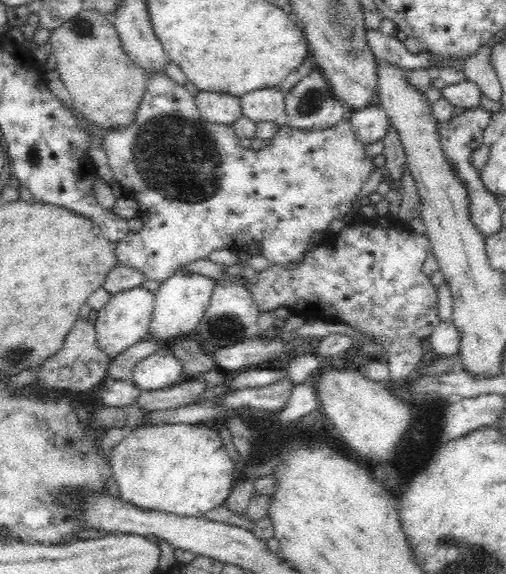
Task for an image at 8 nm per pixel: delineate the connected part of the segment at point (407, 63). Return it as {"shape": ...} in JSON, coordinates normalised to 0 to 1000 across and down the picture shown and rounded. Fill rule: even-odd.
{"shape":[[[725,51],[725,80],[737,87],[739,98],[749,108],[765,108],[796,120],[852,120],[856,92],[836,91],[818,94],[804,87],[798,71],[785,64],[765,64],[747,52]]]}

